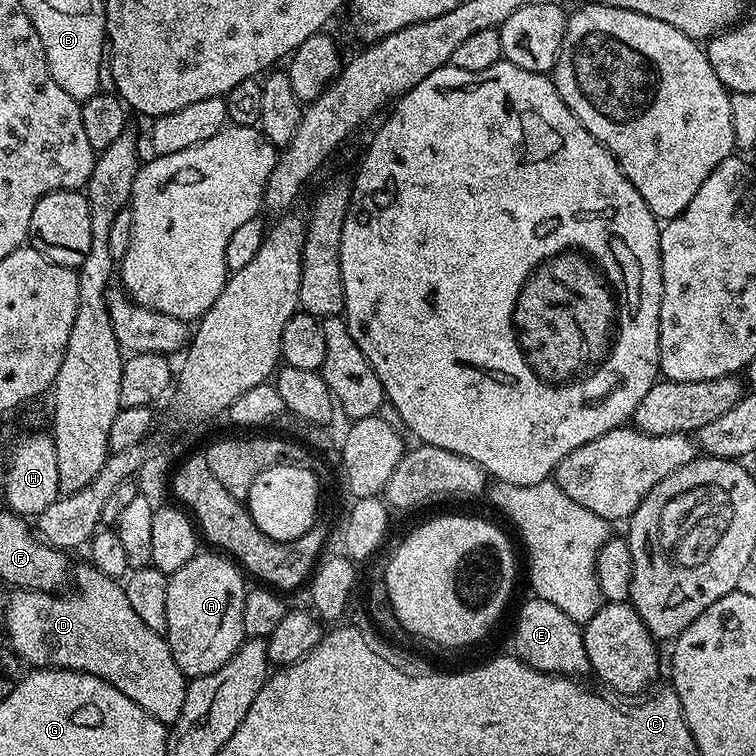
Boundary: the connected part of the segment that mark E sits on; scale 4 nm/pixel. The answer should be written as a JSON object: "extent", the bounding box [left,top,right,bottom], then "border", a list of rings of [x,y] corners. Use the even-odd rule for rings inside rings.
{"extent":[512,598,589,678],"border":[[[539,598],[531,599],[521,606],[516,616],[516,629],[512,632],[515,655],[537,672],[550,672],[569,678],[580,674],[576,672],[587,673],[589,666],[581,625],[566,618],[558,606]]]}

